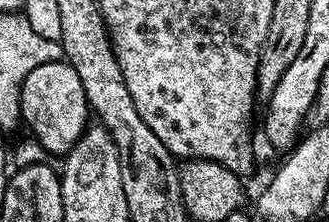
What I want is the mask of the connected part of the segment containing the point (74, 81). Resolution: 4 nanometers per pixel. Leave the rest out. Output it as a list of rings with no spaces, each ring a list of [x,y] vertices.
[[[66,60],[38,64],[20,89],[20,117],[28,125],[31,137],[49,156],[63,156],[74,148],[90,125],[90,107],[86,100],[86,88],[78,80],[78,72]]]

